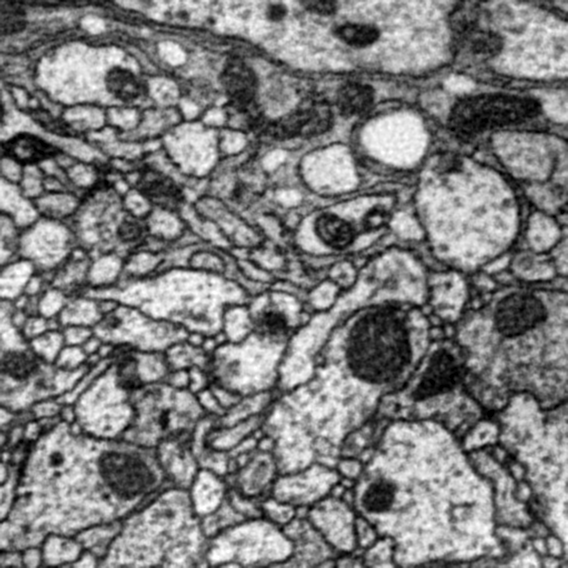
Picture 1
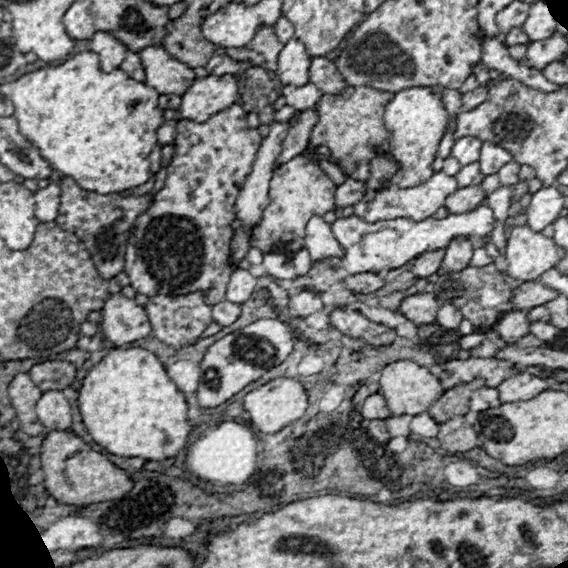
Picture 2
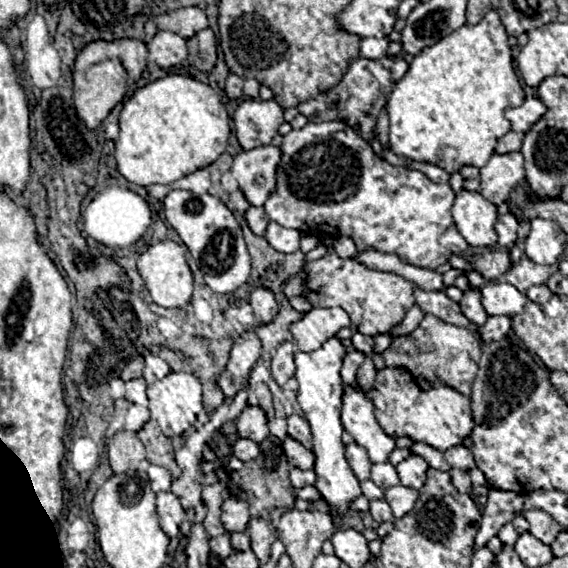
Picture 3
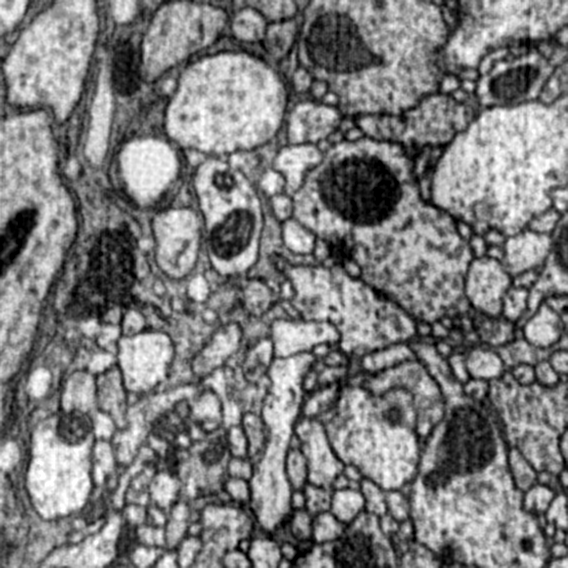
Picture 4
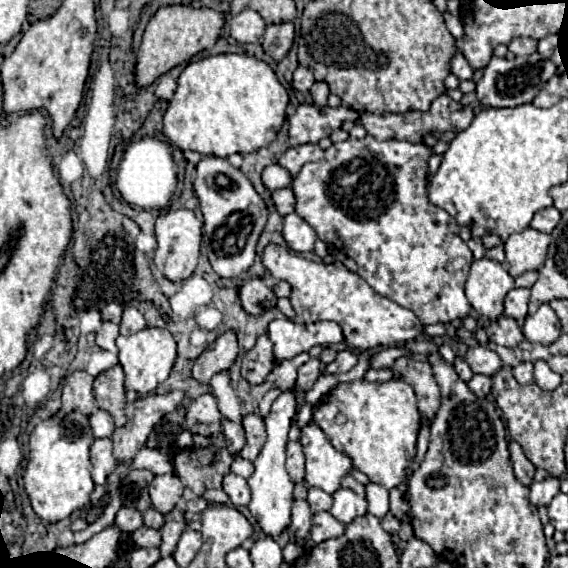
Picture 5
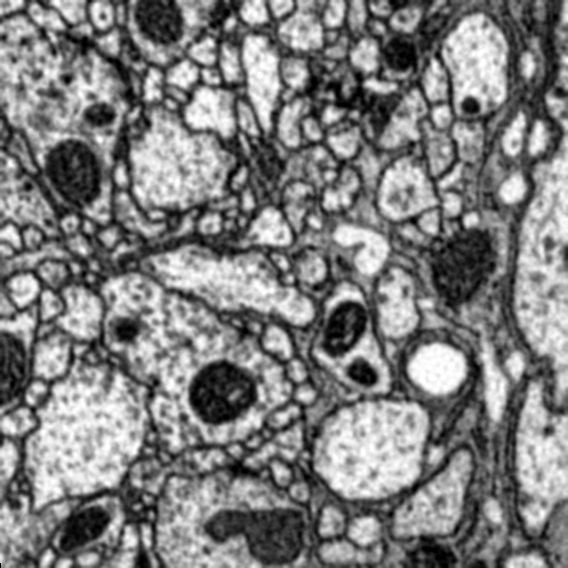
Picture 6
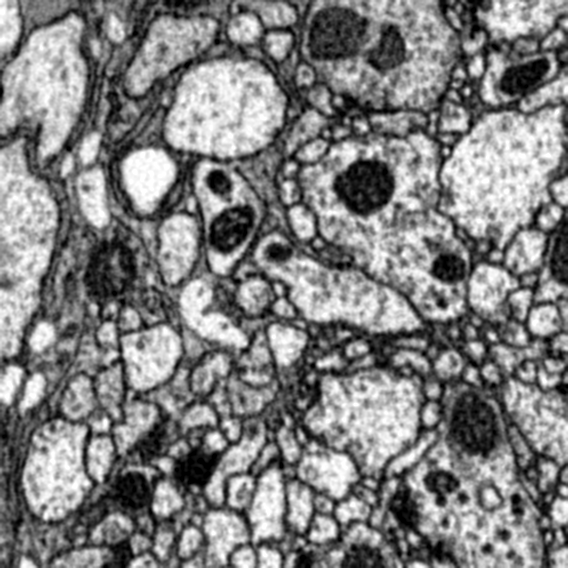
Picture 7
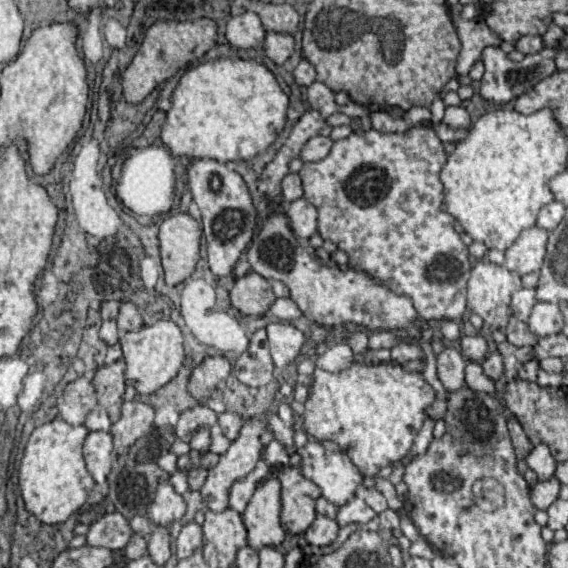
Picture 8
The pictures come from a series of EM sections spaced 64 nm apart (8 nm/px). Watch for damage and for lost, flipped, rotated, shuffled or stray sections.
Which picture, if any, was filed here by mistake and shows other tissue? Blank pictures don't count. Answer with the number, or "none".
none

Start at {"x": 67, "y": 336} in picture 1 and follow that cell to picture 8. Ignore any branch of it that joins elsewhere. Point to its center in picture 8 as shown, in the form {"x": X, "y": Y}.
{"x": 327, "y": 509}

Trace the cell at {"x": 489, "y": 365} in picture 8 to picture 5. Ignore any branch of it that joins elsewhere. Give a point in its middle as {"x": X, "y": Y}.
{"x": 481, "y": 385}

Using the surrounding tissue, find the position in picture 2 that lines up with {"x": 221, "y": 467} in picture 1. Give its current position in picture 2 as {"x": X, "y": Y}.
{"x": 291, "y": 90}

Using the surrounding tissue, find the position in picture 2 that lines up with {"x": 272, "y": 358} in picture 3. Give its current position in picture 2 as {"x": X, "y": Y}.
{"x": 358, "y": 293}

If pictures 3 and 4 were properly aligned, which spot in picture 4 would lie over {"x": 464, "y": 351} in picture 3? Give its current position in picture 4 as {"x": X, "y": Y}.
{"x": 433, "y": 405}

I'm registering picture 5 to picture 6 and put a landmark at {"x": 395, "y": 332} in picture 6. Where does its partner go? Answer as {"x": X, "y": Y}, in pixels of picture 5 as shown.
{"x": 183, "y": 218}

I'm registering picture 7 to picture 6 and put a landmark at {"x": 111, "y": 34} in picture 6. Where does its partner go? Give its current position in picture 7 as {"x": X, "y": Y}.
{"x": 413, "y": 560}

